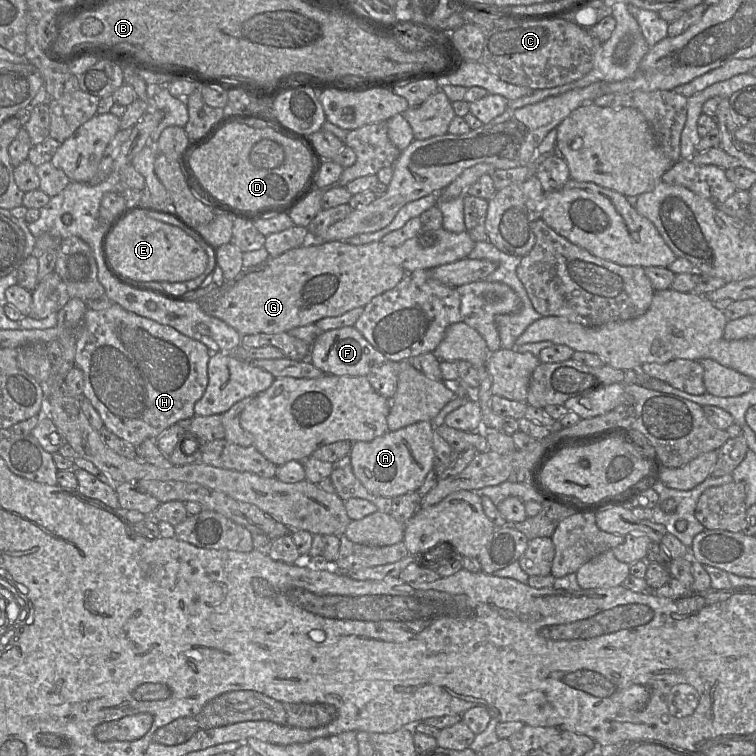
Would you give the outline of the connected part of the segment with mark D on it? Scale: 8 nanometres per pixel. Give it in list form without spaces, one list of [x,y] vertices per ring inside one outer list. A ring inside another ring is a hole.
[[[232,122],[224,126],[208,143],[197,148],[189,164],[199,185],[210,195],[242,211],[261,211],[290,202],[304,189],[312,166],[306,146],[267,126],[254,126],[245,122]]]

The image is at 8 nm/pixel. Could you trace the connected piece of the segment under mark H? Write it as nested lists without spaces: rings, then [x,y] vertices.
[[[113,304],[102,310],[86,309],[80,336],[76,343],[75,366],[79,367],[84,375],[83,395],[97,410],[104,426],[125,442],[137,446],[147,438],[157,438],[164,430],[180,420],[192,419],[195,416],[194,405],[203,396],[208,384],[208,362],[211,355],[212,352],[209,348],[200,341],[185,336],[171,326],[157,323],[152,319],[128,311],[118,304]]]

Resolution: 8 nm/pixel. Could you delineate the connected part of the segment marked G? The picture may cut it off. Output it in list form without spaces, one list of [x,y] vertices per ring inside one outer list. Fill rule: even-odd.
[[[346,241],[305,243],[277,257],[244,269],[234,280],[220,283],[197,300],[201,309],[233,327],[242,336],[258,333],[278,334],[315,324],[326,317],[337,317],[354,308],[364,307],[375,296],[394,288],[407,272],[400,264],[395,248],[382,241],[352,245]]]

